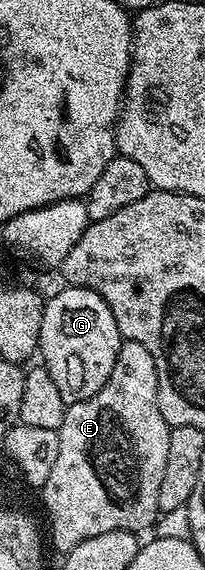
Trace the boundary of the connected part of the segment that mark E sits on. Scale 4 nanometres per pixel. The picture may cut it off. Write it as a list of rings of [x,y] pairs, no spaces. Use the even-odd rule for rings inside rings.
[[[133,339],[121,342],[120,352],[118,357],[114,361],[114,369],[110,373],[110,377],[106,381],[106,385],[102,385],[102,389],[98,393],[94,393],[94,397],[90,397],[86,401],[78,401],[77,403],[67,404],[64,412],[64,420],[60,426],[58,432],[60,440],[58,441],[58,457],[54,461],[54,469],[50,469],[50,477],[46,477],[44,486],[42,488],[42,494],[44,494],[44,511],[48,514],[48,523],[52,526],[52,543],[60,550],[60,553],[67,553],[72,551],[78,545],[82,545],[82,541],[86,541],[90,537],[98,537],[98,533],[110,533],[111,531],[131,531],[133,533],[140,533],[143,527],[151,528],[156,523],[158,518],[158,489],[162,486],[162,473],[166,469],[166,453],[170,453],[170,428],[168,422],[162,417],[160,412],[160,406],[156,404],[158,401],[158,373],[156,372],[156,366],[154,365],[154,357],[150,357],[150,349],[146,349],[146,345],[142,345],[138,341]]]

